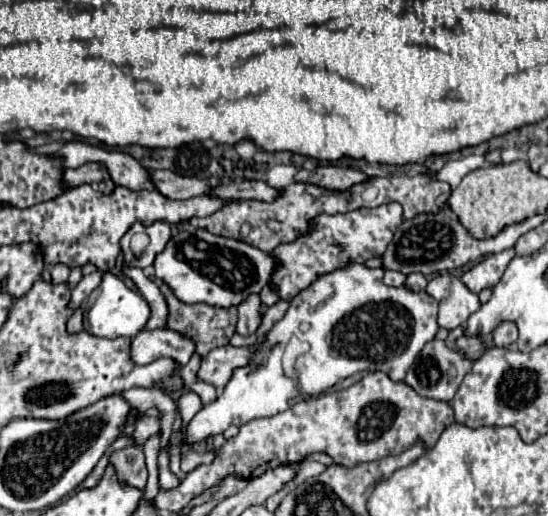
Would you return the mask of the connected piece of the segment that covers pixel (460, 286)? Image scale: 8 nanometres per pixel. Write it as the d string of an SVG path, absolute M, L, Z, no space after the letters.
M439 274L435 276L425 292L439 302L439 326L453 330L467 322L467 318L479 310L481 302L457 276Z

